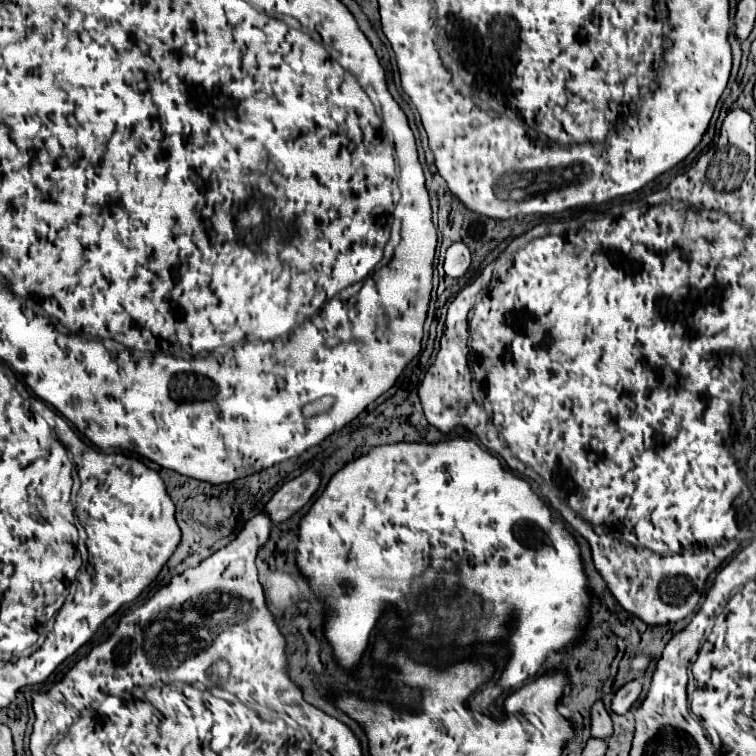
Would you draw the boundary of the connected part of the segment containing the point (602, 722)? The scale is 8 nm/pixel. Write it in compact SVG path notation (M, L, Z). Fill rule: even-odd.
M595 702L591 706L591 738L607 740L611 734L613 734L611 716L609 716L607 708L603 706L603 702Z

